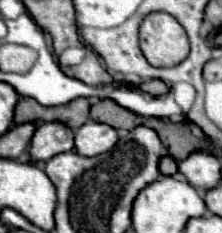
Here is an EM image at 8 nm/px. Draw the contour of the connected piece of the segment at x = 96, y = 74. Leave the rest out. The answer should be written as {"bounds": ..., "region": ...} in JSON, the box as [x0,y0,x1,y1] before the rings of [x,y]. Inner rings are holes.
{"bounds":[69,49,113,85],"region":[[[87,49],[83,61],[75,67],[69,67],[69,75],[87,83],[87,85],[103,85],[103,83],[111,83],[113,77],[103,69],[103,65],[97,59],[97,53]]]}

